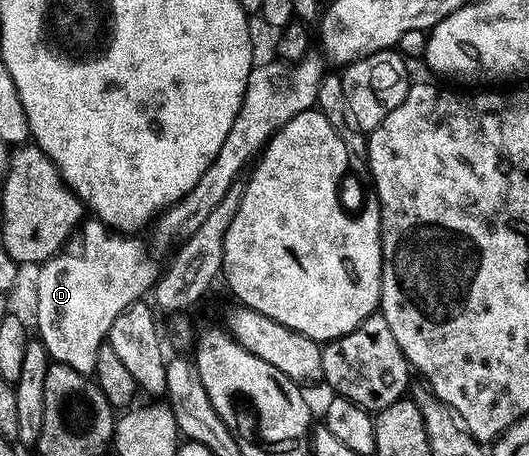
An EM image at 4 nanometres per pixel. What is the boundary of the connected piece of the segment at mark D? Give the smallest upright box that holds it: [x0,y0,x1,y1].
[36,219,162,372]

